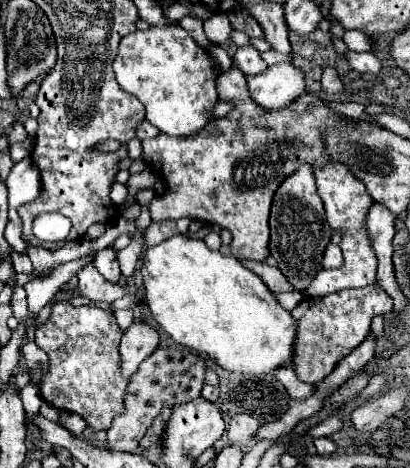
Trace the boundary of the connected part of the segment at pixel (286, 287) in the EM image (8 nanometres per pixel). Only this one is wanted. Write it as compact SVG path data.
M242 261L250 271L254 271L256 275L260 275L262 277L262 281L268 285L268 289L270 291L274 291L274 293L280 293L280 291L292 291L292 285L290 283L286 283L286 277L282 277L282 273L276 269L276 267L272 267L272 265L268 265L266 261Z

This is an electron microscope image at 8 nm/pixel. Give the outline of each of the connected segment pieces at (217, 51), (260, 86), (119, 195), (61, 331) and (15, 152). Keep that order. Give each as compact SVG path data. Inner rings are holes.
M212 45L208 51L210 51L210 55L212 55L214 63L216 63L216 65L222 69L222 73L224 73L224 71L228 71L228 69L232 67L232 61L230 61L228 53L226 53L222 47L218 47L218 45Z
M278 63L278 65L268 67L264 73L248 77L248 89L250 89L250 97L264 109L268 109L268 111L284 109L286 105L290 105L290 101L294 101L296 97L300 97L304 93L304 89L306 89L304 71L292 63Z
M114 183L110 195L112 195L112 201L114 201L118 207L122 207L122 203L124 203L124 199L126 199L126 195L128 195L128 189L126 189L124 183Z
M56 301L50 317L36 327L34 341L50 357L50 373L44 377L40 393L60 411L78 413L88 427L104 431L112 419L124 409L126 385L130 379L118 373L118 345L122 329L114 315L100 307L72 305L70 301Z
M28 137L26 141L22 143L16 143L10 147L10 155L12 155L12 161L22 161L22 157L28 157L30 155L30 147L32 147L32 139Z

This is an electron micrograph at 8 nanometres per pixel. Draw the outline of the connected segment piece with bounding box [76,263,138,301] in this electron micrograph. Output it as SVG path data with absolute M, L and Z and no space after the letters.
M92 263L78 271L78 287L82 289L82 297L90 301L116 301L128 293L138 293L138 287L130 283L110 283L106 281Z

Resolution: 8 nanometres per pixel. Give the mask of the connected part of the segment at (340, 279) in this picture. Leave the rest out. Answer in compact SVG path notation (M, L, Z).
M334 163L334 165L314 169L314 177L316 177L316 185L318 185L318 195L324 201L328 225L332 229L344 233L344 239L340 243L340 249L344 253L344 265L338 267L338 269L322 269L316 275L316 279L308 285L306 295L324 297L324 295L330 295L330 293L338 293L342 289L366 287L366 285L376 283L377 259L374 255L374 249L370 245L366 227L364 227L368 207L374 201L370 201L370 195L366 191L366 187L354 175L350 177L348 169L342 163Z

